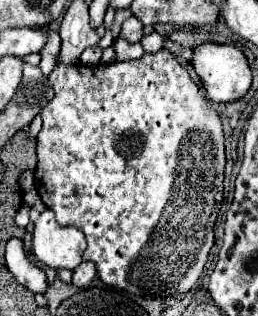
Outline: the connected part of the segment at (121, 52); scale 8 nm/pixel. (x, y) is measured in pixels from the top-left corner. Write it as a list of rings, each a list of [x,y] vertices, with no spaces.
[[[118,37],[114,41],[114,51],[116,51],[116,61],[130,61],[130,59],[142,57],[142,53],[144,53],[140,43],[128,43],[122,37]]]

